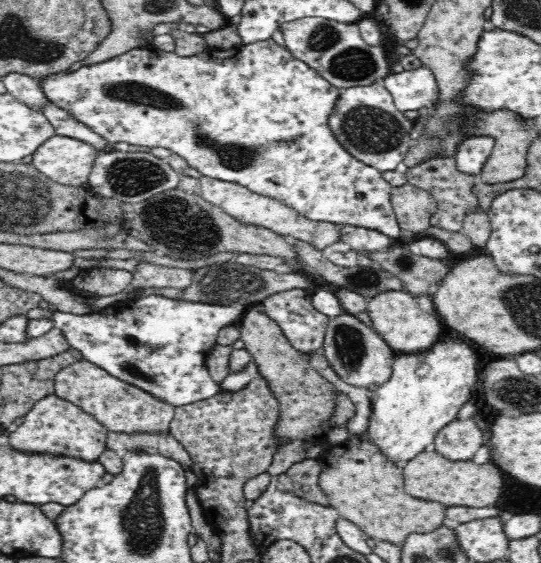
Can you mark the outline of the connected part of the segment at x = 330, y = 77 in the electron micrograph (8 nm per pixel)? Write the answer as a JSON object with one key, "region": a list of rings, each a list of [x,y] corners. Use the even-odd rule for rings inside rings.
{"region":[[[306,17],[277,26],[282,32],[284,44],[294,58],[311,66],[332,86],[345,90],[348,87],[370,86],[375,80],[388,76],[388,64],[380,45],[370,46],[362,37],[357,23],[336,22],[328,18]]]}

